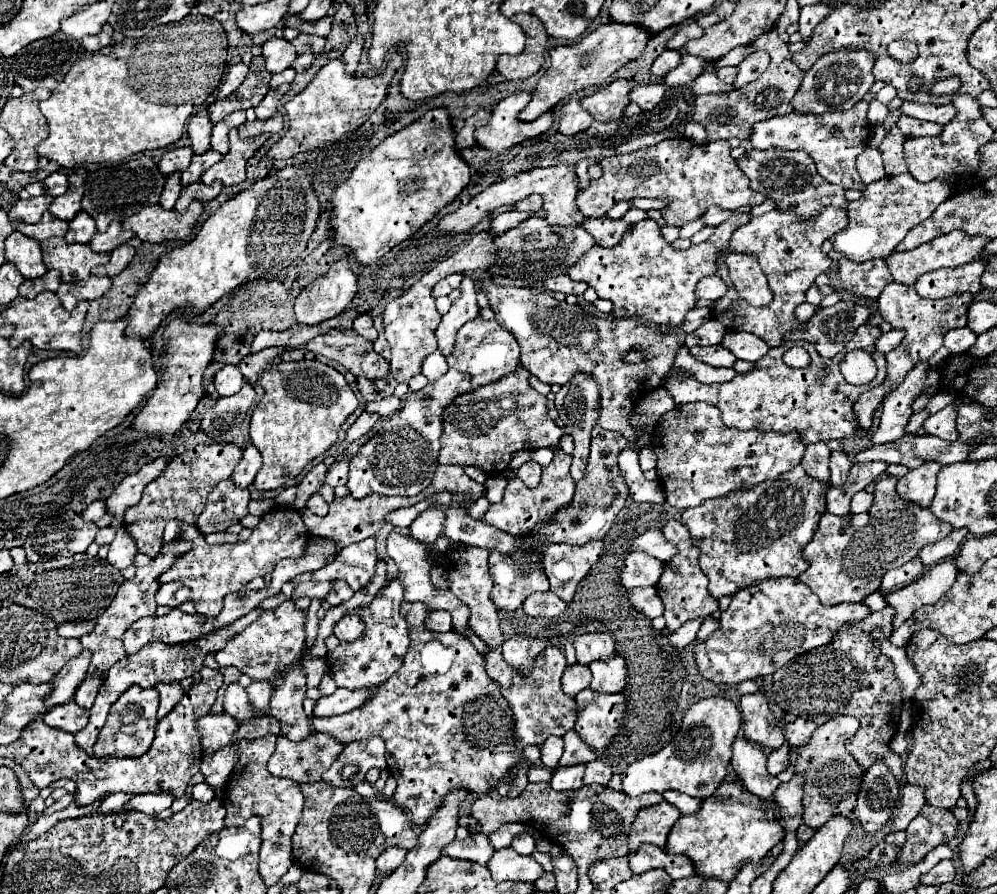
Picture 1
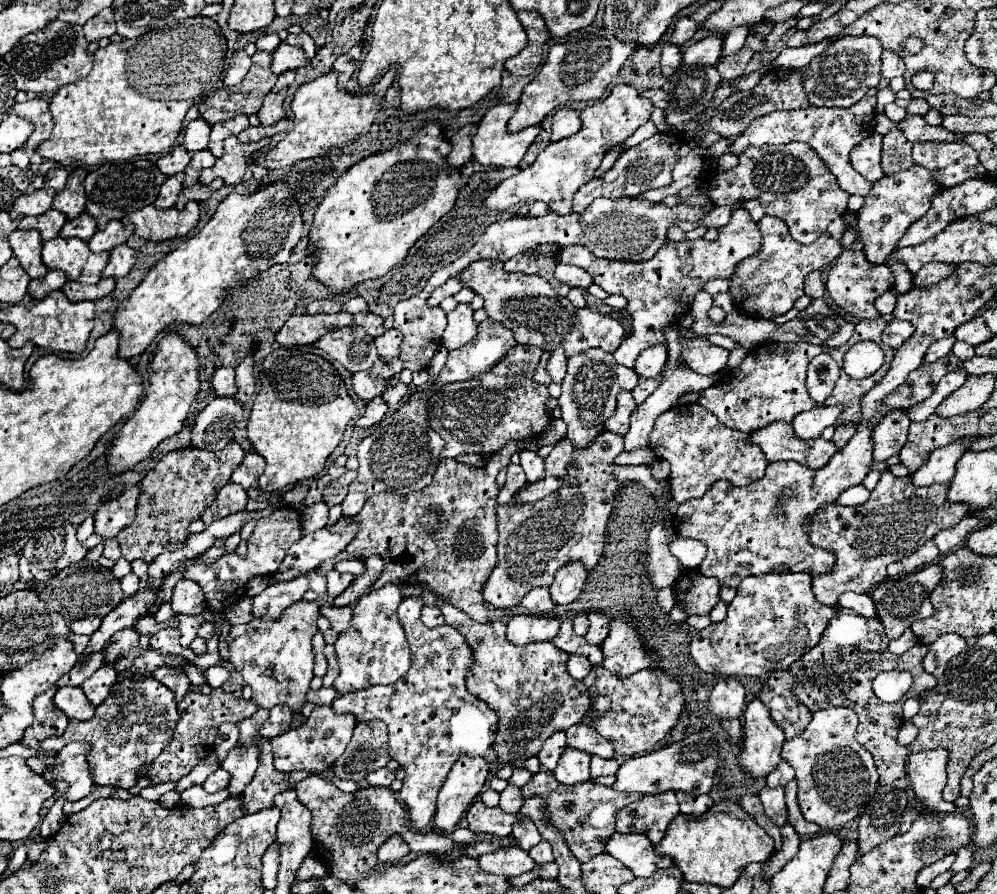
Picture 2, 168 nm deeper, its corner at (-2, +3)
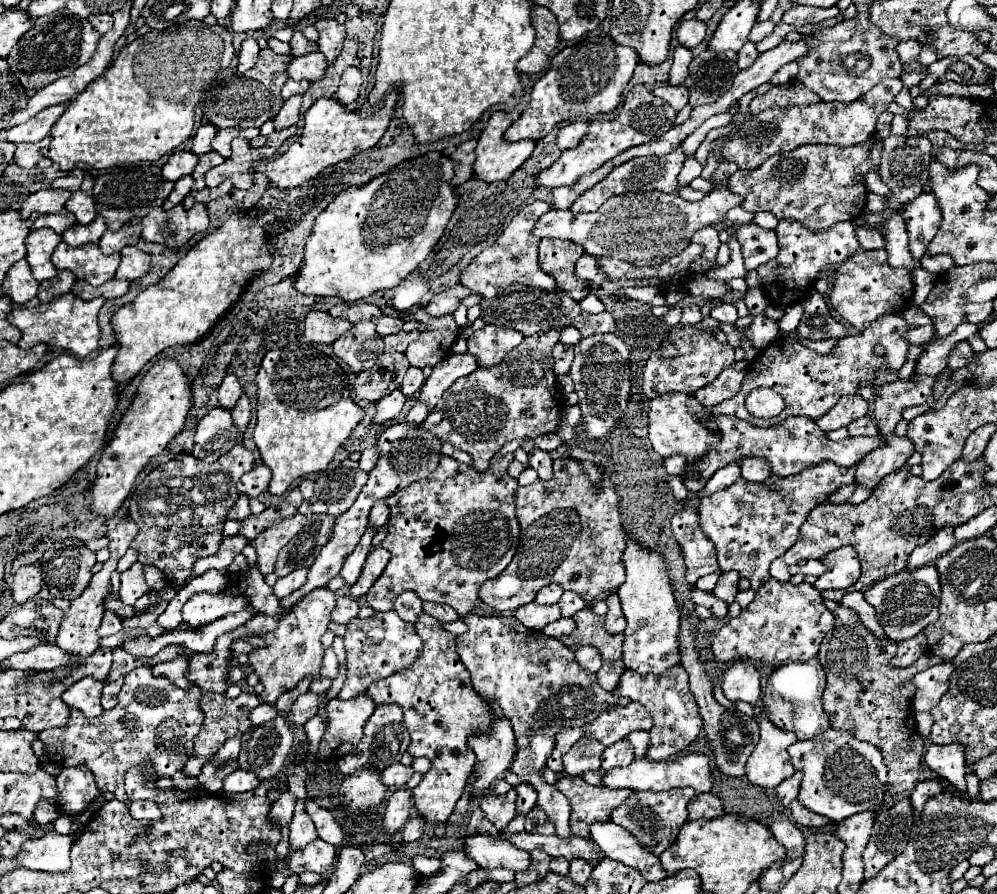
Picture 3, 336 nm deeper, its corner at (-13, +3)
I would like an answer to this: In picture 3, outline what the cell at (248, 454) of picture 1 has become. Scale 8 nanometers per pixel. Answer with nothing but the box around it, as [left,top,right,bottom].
[236,464,270,498]

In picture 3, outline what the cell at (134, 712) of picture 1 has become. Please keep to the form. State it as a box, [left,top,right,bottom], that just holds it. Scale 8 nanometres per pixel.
[38,666,204,800]

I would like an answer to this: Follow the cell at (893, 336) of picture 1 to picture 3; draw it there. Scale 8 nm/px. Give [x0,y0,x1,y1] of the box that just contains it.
[904,324,934,344]

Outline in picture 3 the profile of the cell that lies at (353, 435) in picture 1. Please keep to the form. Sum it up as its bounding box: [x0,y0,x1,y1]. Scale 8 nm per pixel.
[372,390,406,424]

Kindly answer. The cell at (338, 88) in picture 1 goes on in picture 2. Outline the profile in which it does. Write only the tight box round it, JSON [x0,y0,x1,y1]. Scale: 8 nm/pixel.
[259,70,395,170]

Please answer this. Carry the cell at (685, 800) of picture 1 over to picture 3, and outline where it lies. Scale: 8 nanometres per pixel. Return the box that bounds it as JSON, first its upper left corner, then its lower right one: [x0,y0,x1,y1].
[688,794,724,820]

